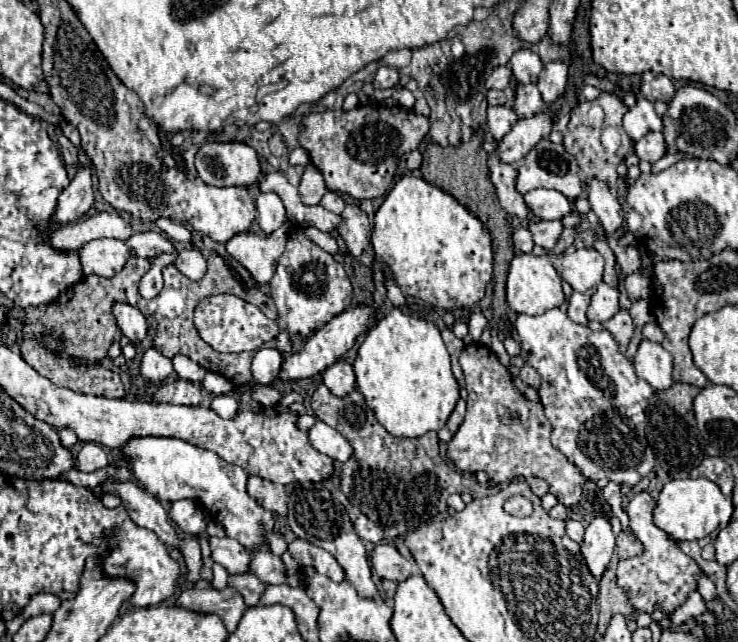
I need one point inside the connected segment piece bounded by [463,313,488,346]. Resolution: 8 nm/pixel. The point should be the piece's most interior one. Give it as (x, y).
(476, 324)

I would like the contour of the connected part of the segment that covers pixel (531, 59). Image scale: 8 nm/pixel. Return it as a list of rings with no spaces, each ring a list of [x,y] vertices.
[[[521,48],[517,50],[511,60],[511,70],[513,70],[513,76],[517,78],[517,82],[537,82],[537,76],[539,72],[543,70],[543,64],[541,64],[541,58],[537,52],[529,50],[529,48]]]

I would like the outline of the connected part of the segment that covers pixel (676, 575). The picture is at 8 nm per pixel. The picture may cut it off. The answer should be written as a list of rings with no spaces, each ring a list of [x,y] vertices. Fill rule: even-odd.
[[[639,492],[631,498],[631,502],[627,506],[627,514],[631,520],[631,532],[643,544],[643,552],[639,556],[619,562],[617,584],[619,584],[619,588],[623,588],[627,592],[629,602],[635,606],[635,610],[647,612],[647,614],[651,610],[659,610],[659,612],[671,616],[681,604],[685,604],[689,594],[697,590],[697,578],[701,578],[705,574],[691,556],[687,556],[679,550],[679,546],[675,544],[673,538],[669,538],[663,530],[659,530],[653,524],[655,504],[657,502],[647,492]]]

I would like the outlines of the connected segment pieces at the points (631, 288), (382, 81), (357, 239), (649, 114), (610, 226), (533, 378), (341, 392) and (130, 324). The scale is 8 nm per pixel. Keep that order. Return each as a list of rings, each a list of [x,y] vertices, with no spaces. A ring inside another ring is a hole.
[[[635,272],[635,274],[629,274],[625,278],[625,290],[627,290],[627,296],[631,302],[637,302],[637,300],[647,300],[651,296],[651,280],[645,278],[641,272]]]
[[[381,66],[373,78],[373,86],[375,88],[393,88],[399,82],[399,70],[397,68],[389,68],[389,66]]]
[[[345,206],[345,210],[341,212],[339,234],[353,256],[365,252],[369,248],[369,234],[371,234],[371,222],[367,214],[359,206]]]
[[[639,100],[623,116],[623,128],[633,140],[641,140],[647,132],[663,132],[663,120],[655,114],[649,100]]]
[[[589,180],[587,192],[589,192],[591,210],[599,216],[599,222],[601,222],[603,230],[605,232],[617,232],[617,228],[621,228],[621,224],[623,224],[621,204],[609,192],[607,184],[599,182],[599,180]]]
[[[523,364],[521,372],[519,372],[519,378],[521,378],[525,384],[529,384],[529,386],[539,386],[539,382],[541,382],[541,376],[539,376],[537,370],[533,370],[533,366],[529,366],[529,364]]]
[[[337,360],[333,366],[329,366],[321,374],[321,378],[323,378],[323,384],[335,396],[345,396],[355,386],[355,372],[353,372],[353,366],[347,360]]]
[[[115,304],[113,314],[115,314],[115,320],[117,320],[123,336],[127,336],[133,344],[139,344],[145,340],[147,320],[137,308],[133,308],[129,304]]]

